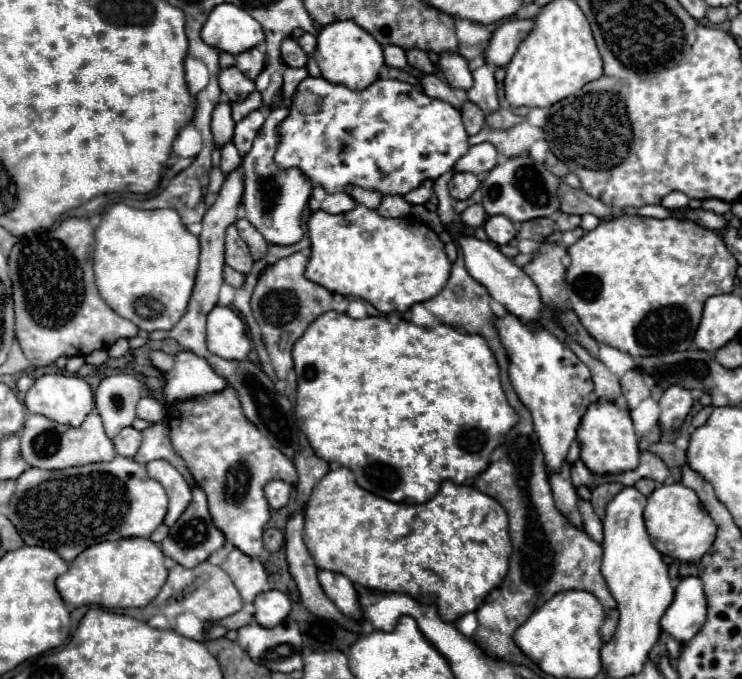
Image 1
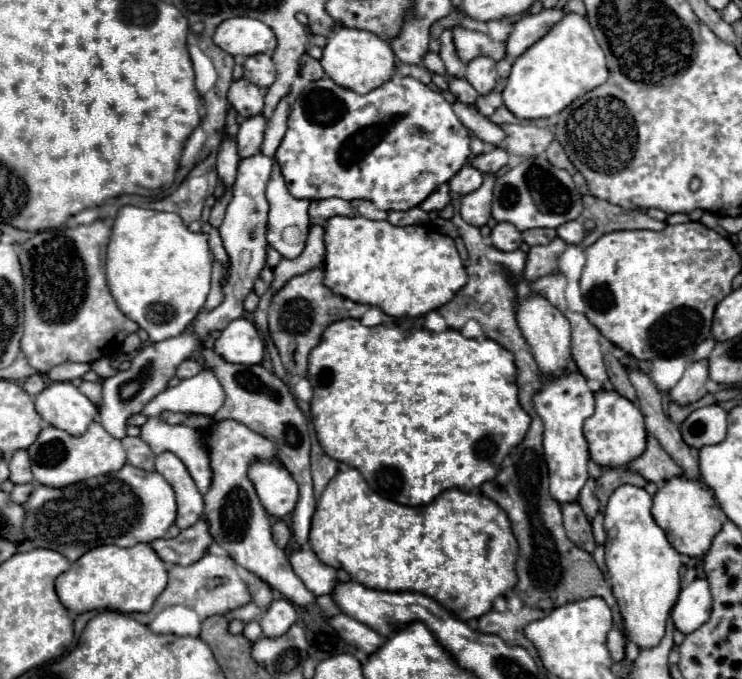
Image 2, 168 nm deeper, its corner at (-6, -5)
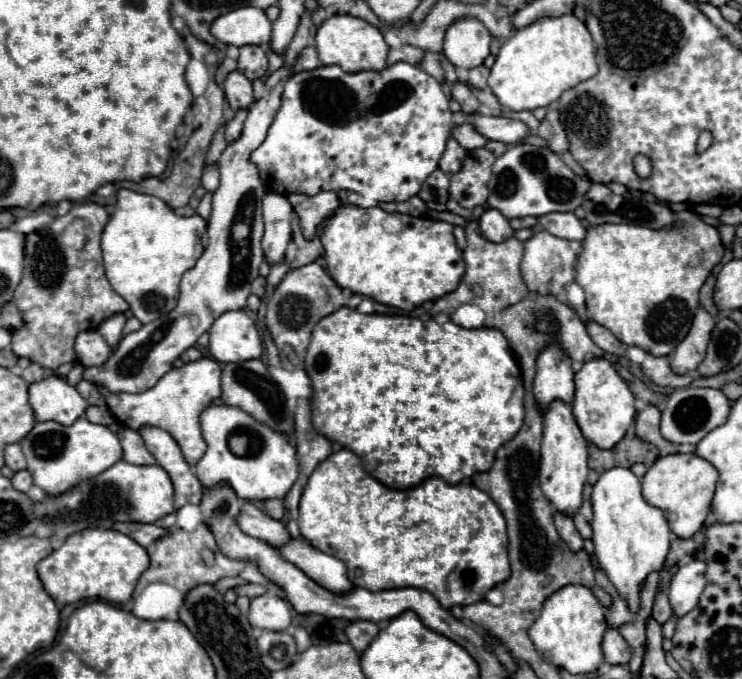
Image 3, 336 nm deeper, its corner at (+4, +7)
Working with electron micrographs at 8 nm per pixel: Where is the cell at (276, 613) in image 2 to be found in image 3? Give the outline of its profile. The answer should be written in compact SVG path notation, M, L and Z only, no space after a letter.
M264 594L252 598L248 610L248 622L260 630L286 632L292 626L293 614L288 600L274 594Z

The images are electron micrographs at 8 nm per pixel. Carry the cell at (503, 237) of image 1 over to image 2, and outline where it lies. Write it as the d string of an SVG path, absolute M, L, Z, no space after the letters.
M500 222L500 224L496 224L496 226L492 228L490 240L492 240L492 244L494 244L498 250L510 252L510 250L520 248L520 244L522 244L522 234L520 234L510 222Z

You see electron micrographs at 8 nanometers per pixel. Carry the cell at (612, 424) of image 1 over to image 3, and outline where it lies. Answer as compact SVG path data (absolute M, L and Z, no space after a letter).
M592 358L586 360L584 366L574 374L574 384L576 396L572 402L572 414L584 438L598 448L614 448L630 428L630 420L634 422L636 416L634 394L630 392L626 380L606 358Z

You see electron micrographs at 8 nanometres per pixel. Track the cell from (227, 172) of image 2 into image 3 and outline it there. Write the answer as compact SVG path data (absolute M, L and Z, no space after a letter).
M206 166L204 168L204 174L202 174L202 186L208 190L208 192L214 192L218 188L218 166Z

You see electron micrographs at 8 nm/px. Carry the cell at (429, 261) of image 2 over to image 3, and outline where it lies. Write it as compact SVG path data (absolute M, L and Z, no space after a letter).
M340 206L340 210L326 220L320 240L324 246L324 260L328 264L328 274L336 280L336 284L352 290L354 294L370 296L380 304L394 306L400 310L414 310L424 302L454 292L456 284L460 284L464 276L462 252L456 246L452 230L454 226L448 222L388 214L378 206L366 210L356 206Z

